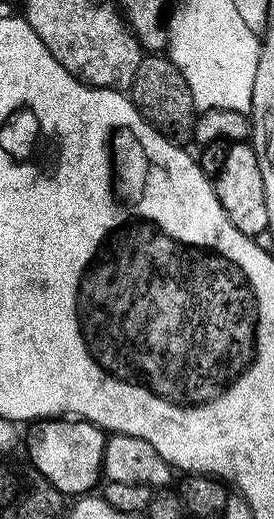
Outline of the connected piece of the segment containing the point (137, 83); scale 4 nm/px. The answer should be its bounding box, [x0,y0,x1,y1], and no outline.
[128,54,196,141]

